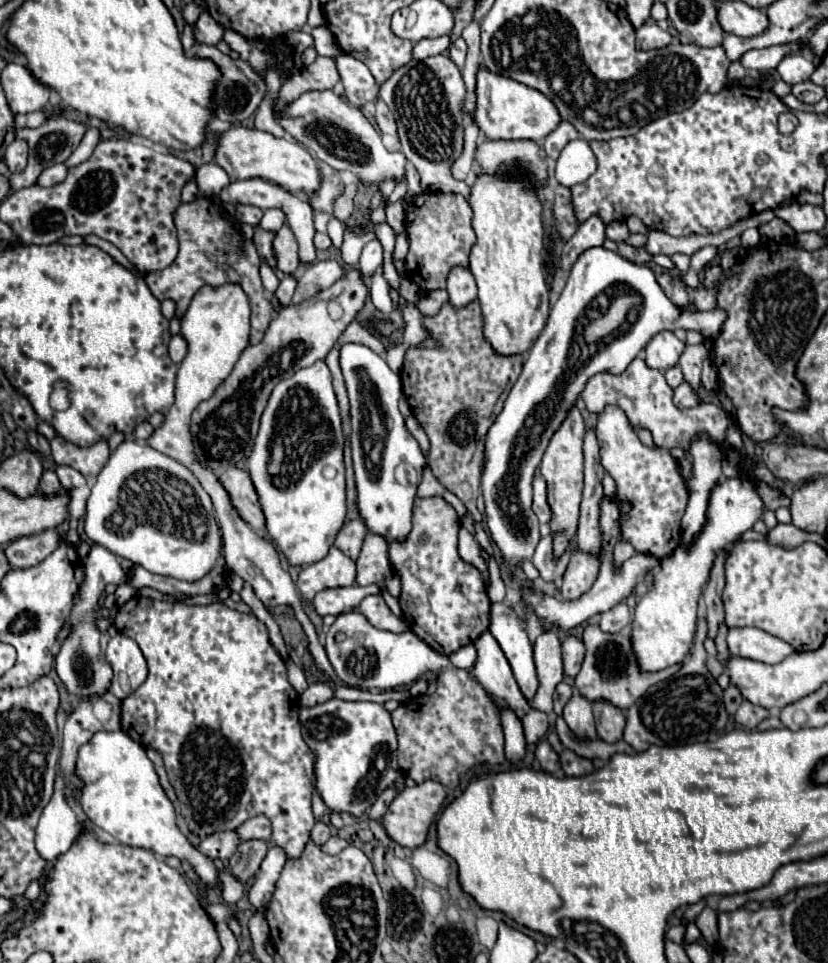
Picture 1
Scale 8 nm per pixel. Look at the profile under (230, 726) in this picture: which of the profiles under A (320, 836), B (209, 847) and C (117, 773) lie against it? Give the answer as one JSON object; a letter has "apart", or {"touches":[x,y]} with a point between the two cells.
{"A":{"touches":[310,830]},"B":{"touches":[218,831]},"C":{"touches":[132,737]}}

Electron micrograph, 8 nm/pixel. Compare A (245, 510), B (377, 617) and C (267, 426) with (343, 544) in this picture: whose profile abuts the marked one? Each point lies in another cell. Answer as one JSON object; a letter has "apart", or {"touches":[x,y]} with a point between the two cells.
{"A":"apart","B":"apart","C":{"touches":[338,532]}}

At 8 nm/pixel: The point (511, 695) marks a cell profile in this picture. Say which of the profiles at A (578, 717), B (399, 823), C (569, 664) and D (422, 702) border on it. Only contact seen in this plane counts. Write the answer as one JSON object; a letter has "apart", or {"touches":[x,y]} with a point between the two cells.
{"A":"apart","B":"apart","C":"apart","D":{"touches":[484,689]}}

